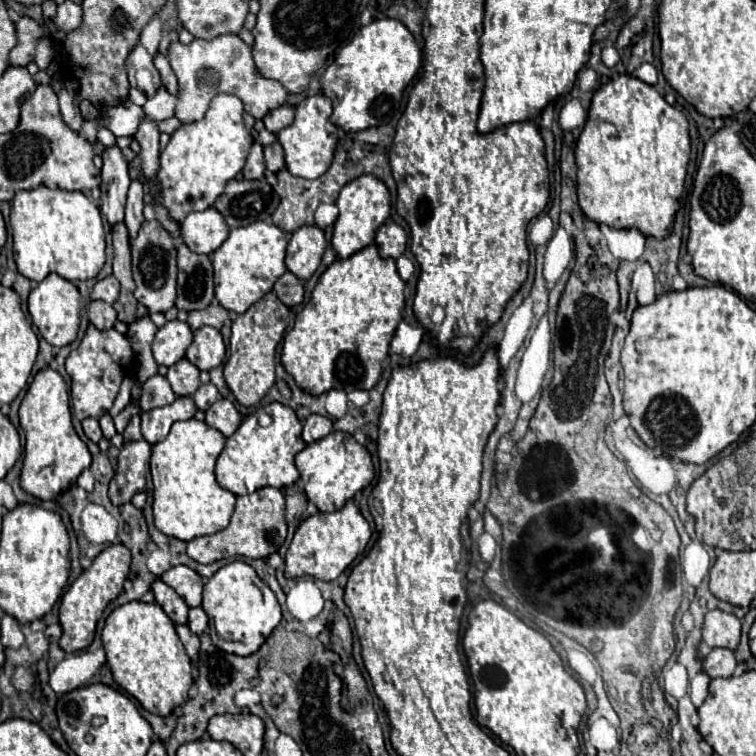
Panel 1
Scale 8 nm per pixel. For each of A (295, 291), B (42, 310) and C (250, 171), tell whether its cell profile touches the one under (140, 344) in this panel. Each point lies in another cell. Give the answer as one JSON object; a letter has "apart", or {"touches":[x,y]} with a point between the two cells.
{"A":"apart","B":"apart","C":"apart"}

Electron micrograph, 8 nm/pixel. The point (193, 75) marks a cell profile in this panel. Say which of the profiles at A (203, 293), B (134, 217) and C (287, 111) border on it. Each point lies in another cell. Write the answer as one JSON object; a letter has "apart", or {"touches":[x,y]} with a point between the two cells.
{"A":"apart","B":"apart","C":{"touches":[272,110]}}

